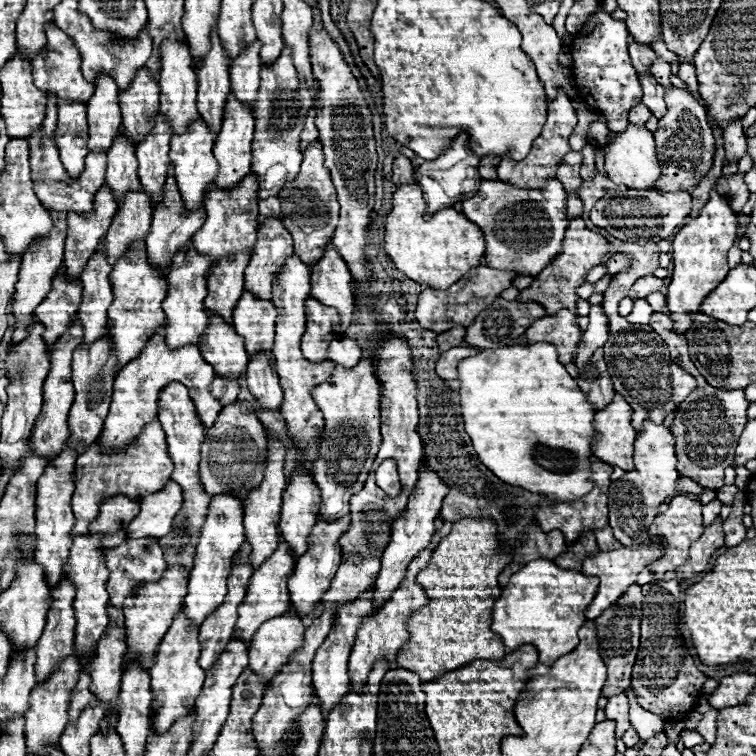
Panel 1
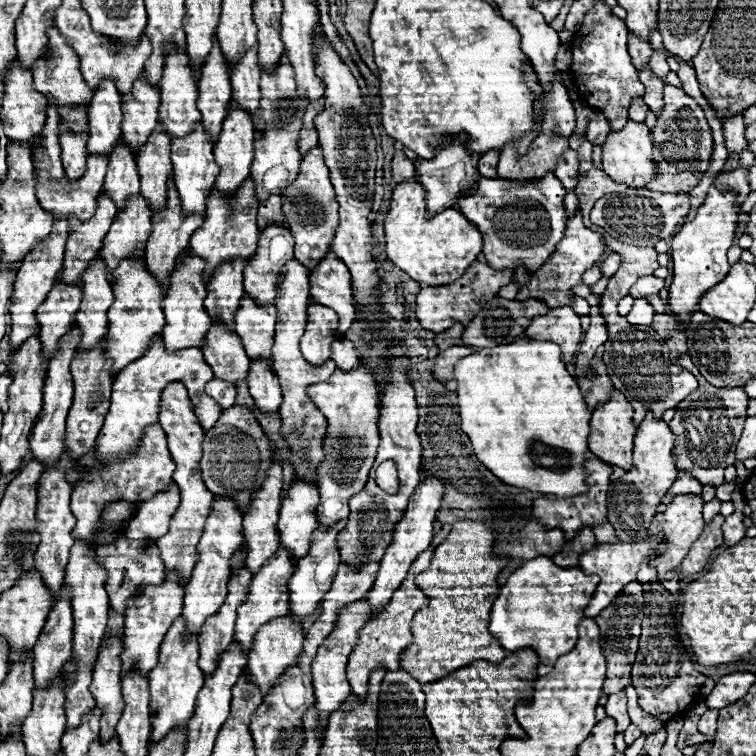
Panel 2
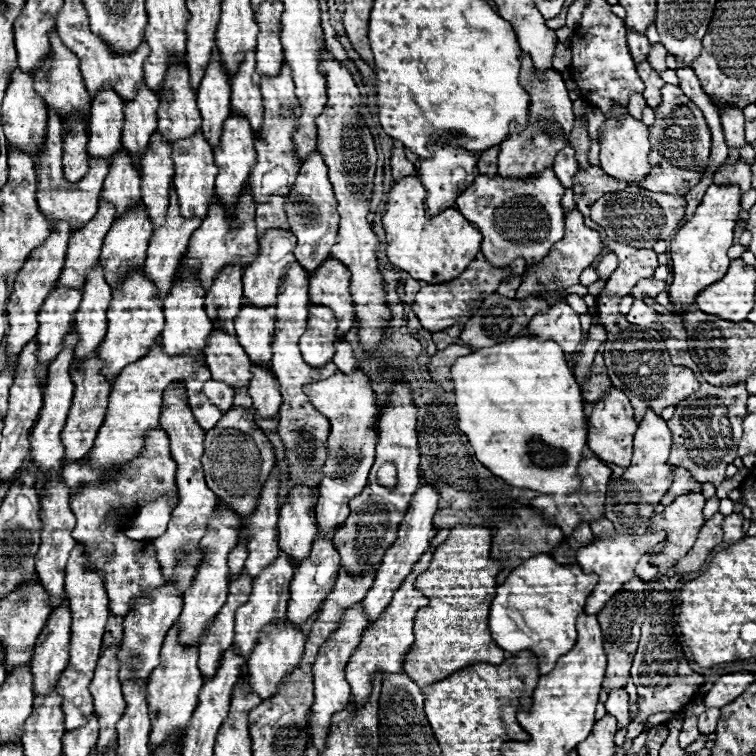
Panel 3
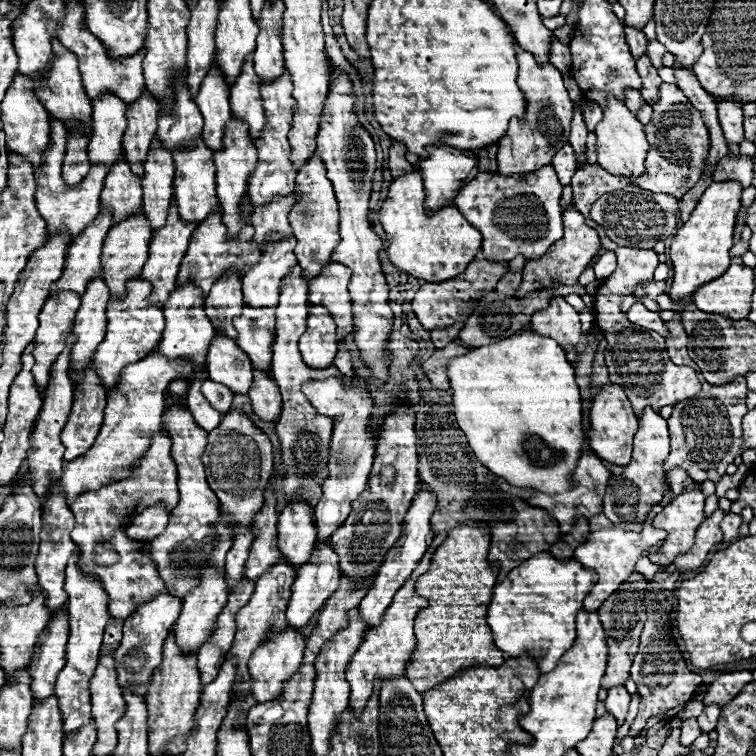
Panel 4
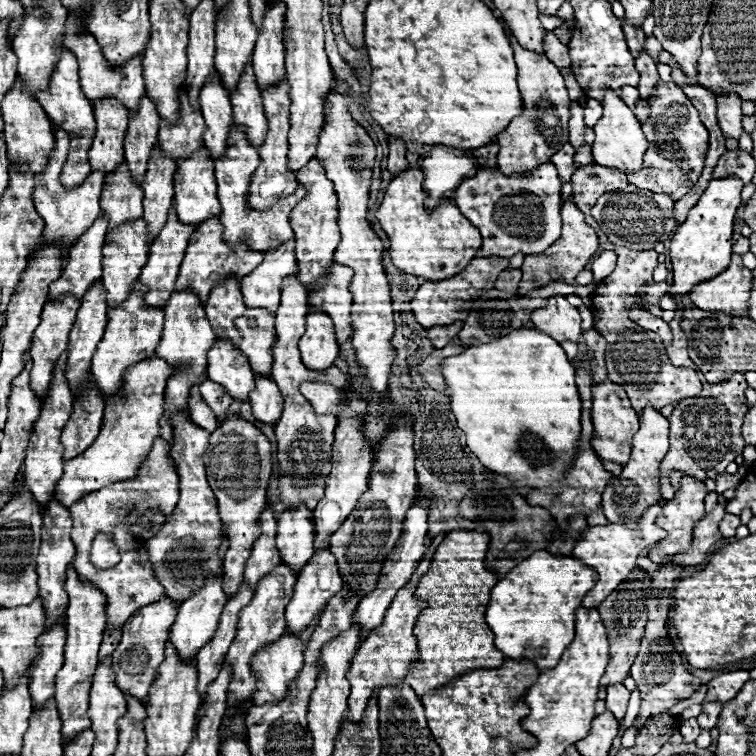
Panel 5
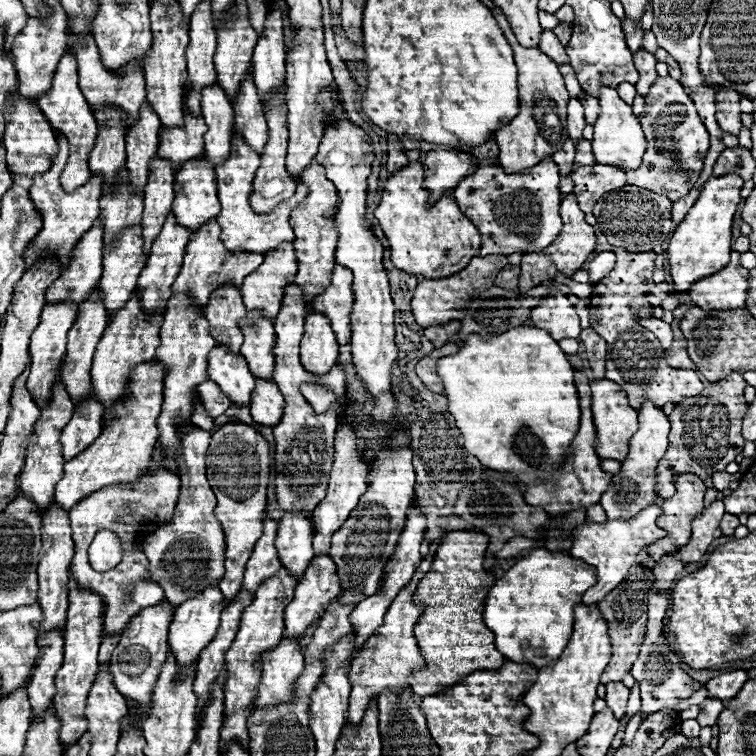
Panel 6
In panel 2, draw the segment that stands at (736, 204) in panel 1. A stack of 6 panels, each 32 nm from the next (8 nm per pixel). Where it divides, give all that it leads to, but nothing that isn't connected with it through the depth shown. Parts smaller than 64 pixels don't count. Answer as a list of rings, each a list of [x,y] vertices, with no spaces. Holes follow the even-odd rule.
[[[738,166],[738,168],[732,170],[732,172],[724,172],[724,170],[722,170],[722,172],[714,178],[714,184],[716,184],[716,188],[736,188],[736,192],[738,192],[738,206],[742,206],[746,194],[750,192],[748,168]]]

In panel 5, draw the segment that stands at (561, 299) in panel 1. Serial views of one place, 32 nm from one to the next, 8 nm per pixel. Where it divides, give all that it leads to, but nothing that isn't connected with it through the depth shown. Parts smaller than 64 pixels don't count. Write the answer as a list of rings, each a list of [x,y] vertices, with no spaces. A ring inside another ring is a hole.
[[[568,198],[562,204],[562,236],[540,254],[532,254],[532,256],[524,256],[524,264],[522,264],[522,280],[520,280],[520,288],[518,288],[518,296],[524,296],[528,290],[546,286],[548,282],[554,280],[564,280],[566,284],[574,284],[574,278],[580,270],[584,270],[584,266],[588,264],[588,260],[596,254],[598,250],[598,238],[592,226],[588,226],[584,222],[584,214],[578,210],[578,206],[574,204],[574,198]]]

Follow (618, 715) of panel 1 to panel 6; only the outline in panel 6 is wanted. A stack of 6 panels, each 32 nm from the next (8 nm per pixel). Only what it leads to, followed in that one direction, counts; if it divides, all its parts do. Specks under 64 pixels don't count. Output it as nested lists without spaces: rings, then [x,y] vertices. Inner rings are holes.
[[[610,682],[606,684],[606,704],[612,708],[616,718],[622,718],[626,714],[626,702],[628,702],[630,690],[622,682]]]

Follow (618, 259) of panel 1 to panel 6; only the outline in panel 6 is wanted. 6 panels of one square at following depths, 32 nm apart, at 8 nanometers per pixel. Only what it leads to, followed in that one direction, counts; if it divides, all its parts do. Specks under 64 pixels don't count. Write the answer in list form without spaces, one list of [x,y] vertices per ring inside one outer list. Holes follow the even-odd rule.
[[[600,252],[600,254],[596,254],[594,260],[588,264],[590,282],[598,282],[600,278],[604,278],[614,268],[614,262],[616,262],[614,252]]]

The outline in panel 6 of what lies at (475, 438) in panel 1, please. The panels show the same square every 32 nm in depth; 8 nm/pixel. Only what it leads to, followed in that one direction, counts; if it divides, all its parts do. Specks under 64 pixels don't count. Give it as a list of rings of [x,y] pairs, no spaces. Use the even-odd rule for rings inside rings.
[[[516,326],[504,334],[482,340],[480,334],[468,336],[456,354],[436,362],[436,374],[442,378],[448,398],[448,412],[456,418],[456,428],[464,436],[466,450],[492,470],[508,470],[512,476],[528,474],[530,482],[548,480],[564,456],[564,448],[576,436],[580,408],[574,386],[572,366],[558,342],[542,328]]]

